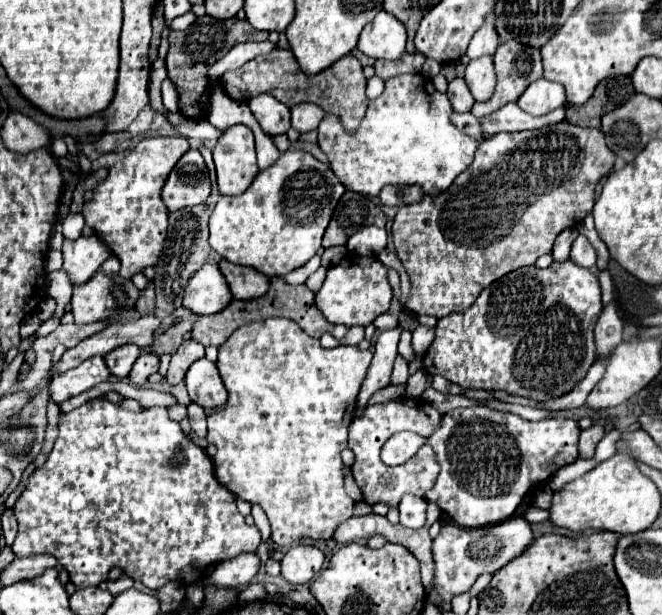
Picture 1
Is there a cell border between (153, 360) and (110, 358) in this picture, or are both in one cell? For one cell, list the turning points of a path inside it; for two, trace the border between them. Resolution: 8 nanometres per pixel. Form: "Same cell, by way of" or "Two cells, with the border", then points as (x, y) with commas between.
Two cells, with the border (128, 377), (129, 373), (131, 372), (131, 369), (133, 368), (133, 365), (135, 364), (135, 361), (139, 358), (139, 355), (142, 353), (142, 350)

